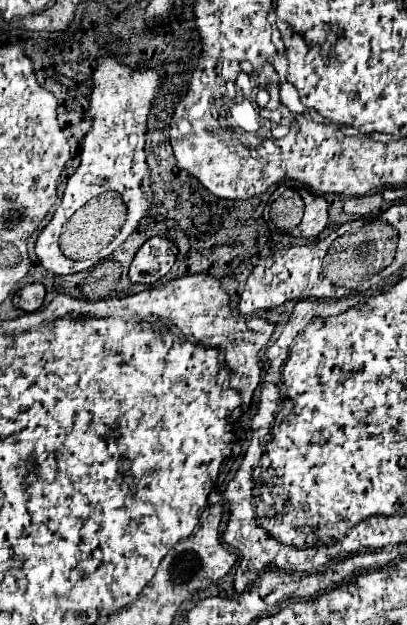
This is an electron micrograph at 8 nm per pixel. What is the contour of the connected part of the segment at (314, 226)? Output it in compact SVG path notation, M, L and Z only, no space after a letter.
M299 190L301 198L305 202L305 212L299 222L289 234L299 238L315 238L323 232L327 224L327 200L319 194L309 194L307 190Z

